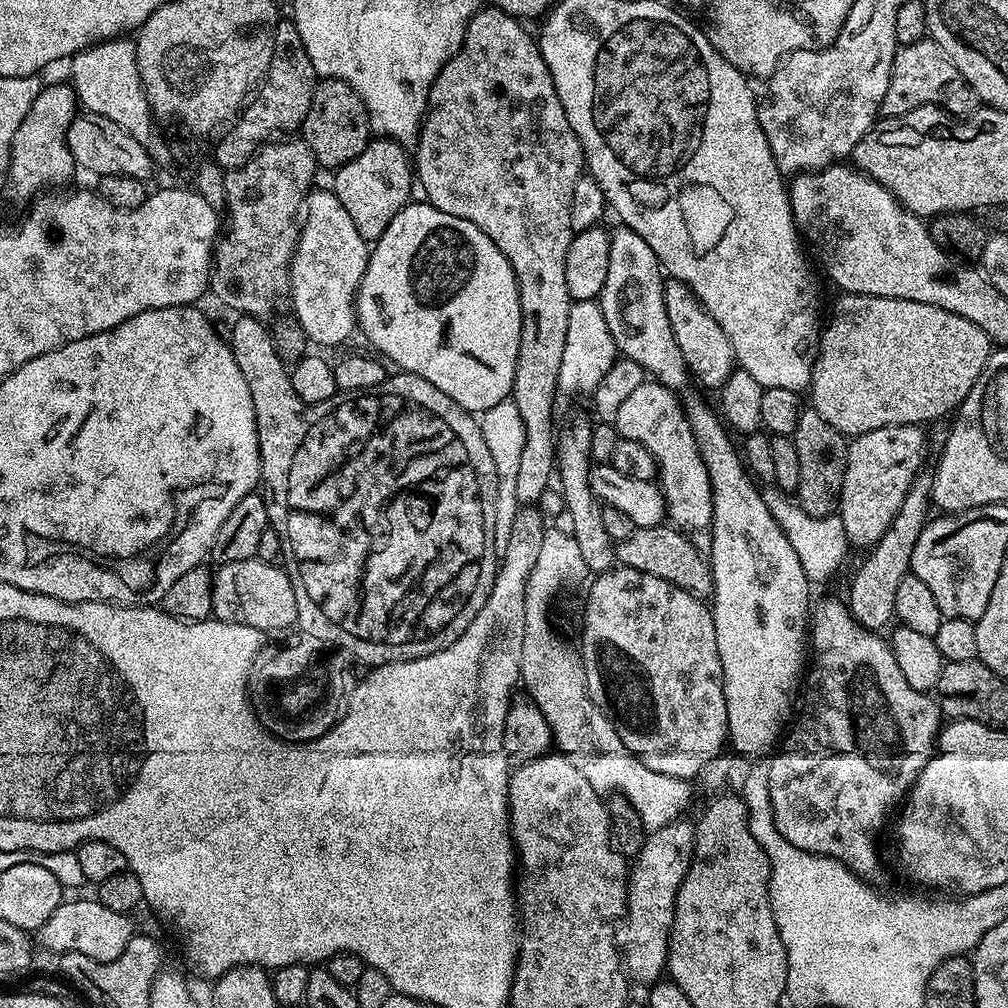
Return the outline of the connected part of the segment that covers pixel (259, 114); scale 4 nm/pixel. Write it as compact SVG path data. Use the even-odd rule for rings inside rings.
M291 18L277 19L274 30L274 46L267 73L259 85L258 91L243 105L242 111L231 121L228 133L216 144L214 160L222 169L240 168L256 155L256 149L271 141L279 132L292 132L301 127L310 110L318 77L306 46L302 46L302 37L298 35L298 26Z

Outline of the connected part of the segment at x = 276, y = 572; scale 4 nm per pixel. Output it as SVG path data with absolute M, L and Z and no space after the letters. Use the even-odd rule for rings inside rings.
M255 558L219 565L212 577L212 616L222 622L254 626L262 634L293 627L296 624L294 586L287 571Z

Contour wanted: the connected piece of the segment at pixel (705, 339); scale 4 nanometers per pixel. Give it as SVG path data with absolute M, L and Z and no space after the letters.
M665 279L664 301L666 314L670 318L670 330L674 330L674 342L678 342L682 350L682 358L686 362L691 379L695 383L697 380L704 388L719 390L737 367L730 338L726 338L722 326L714 322L714 318L704 309L700 299L690 290L690 286L686 286L681 280Z

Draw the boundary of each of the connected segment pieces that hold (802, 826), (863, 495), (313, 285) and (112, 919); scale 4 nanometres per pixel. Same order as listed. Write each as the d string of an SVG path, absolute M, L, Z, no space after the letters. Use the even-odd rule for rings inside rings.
M843 599L824 600L817 608L815 605L814 615L810 620L810 667L806 672L808 697L804 700L804 713L800 717L798 717L799 715L795 717L795 720L797 719L796 725L794 725L794 720L790 731L783 737L782 747L771 757L768 764L770 806L774 810L774 826L778 826L778 834L782 834L782 838L786 838L786 842L794 842L794 846L798 846L798 850L815 852L818 856L829 856L842 862L865 882L876 882L880 876L880 852L876 849L876 839L879 838L880 831L883 830L884 823L887 822L888 815L892 812L892 807L897 803L896 808L909 795L913 784L920 776L920 772L934 755L937 737L942 727L942 713L939 703L929 693L910 688L905 675L898 670L889 641L884 636L883 638L880 636L883 635L877 634L873 629L863 628L852 617L852 611L848 609L847 603Z
M919 424L882 426L878 430L870 430L866 434L855 437L849 443L846 478L842 482L838 509L844 527L844 539L849 545L857 544L858 547L864 548L863 550L871 549L872 545L882 538L882 534L886 534L890 522L894 522L894 514L898 514L910 486L923 469L920 467L924 464L924 431L925 429Z
M313 190L308 193L300 236L296 240L292 265L288 267L288 282L292 296L291 315L313 345L325 344L332 348L335 344L346 343L352 331L357 331L354 301L366 274L369 251L369 241L358 234L335 192Z
M94 898L88 900L65 899L46 918L46 922L38 929L38 944L48 952L63 954L65 952L77 952L86 954L86 958L94 958L98 962L110 962L126 950L134 935L132 929L133 917L129 914L118 914L107 906L102 906ZM40 936L40 940L39 940Z

